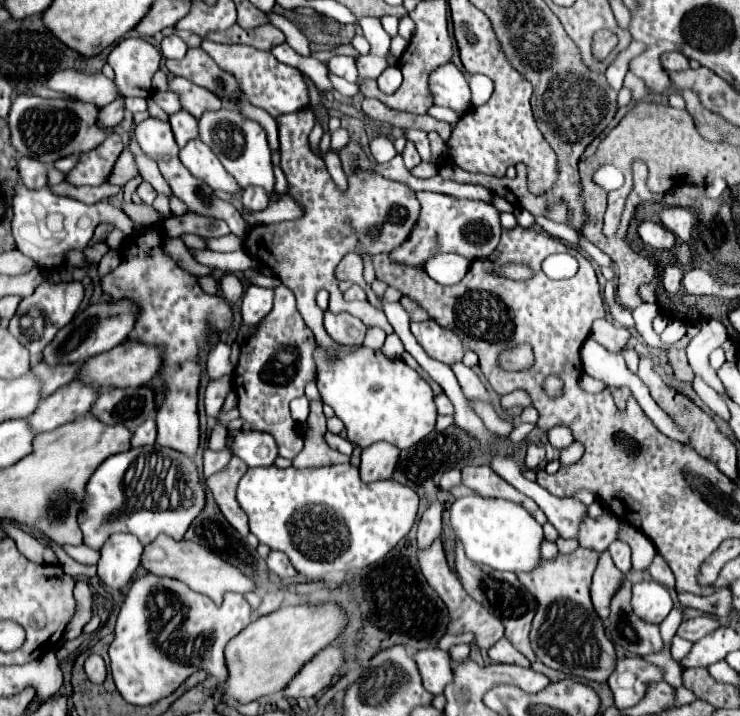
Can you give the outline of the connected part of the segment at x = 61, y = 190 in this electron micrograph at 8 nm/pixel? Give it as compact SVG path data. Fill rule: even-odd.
M60 183L60 185L52 185L50 187L54 193L58 195L64 195L64 197L72 197L72 199L78 199L86 205L92 205L92 203L98 203L106 197L112 197L116 195L122 187L114 187L110 183L102 183L102 185L84 185L84 187L74 187L74 185L68 185L68 183Z

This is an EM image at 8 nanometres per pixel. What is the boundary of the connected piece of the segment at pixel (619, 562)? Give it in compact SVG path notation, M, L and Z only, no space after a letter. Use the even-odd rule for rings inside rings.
M614 541L610 547L608 547L612 559L614 559L614 565L622 571L622 573L628 573L632 569L632 561L630 561L630 547L624 543L624 541Z

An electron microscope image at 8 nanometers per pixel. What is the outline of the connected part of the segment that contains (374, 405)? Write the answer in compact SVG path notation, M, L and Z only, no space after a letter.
M316 345L316 351L318 391L322 401L334 409L338 419L342 419L350 443L364 449L372 443L388 441L398 449L408 449L434 429L436 405L432 401L432 389L402 359L390 359L382 355L382 351L360 347L354 353L340 355L336 363L326 363L326 349Z

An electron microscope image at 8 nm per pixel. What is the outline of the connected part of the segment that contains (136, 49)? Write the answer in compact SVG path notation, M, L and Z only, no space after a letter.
M130 37L130 39L122 39L108 55L108 63L116 73L114 83L118 85L120 95L144 95L144 85L148 89L148 85L152 83L152 75L158 71L160 65L160 53L158 49L148 43L142 37Z

